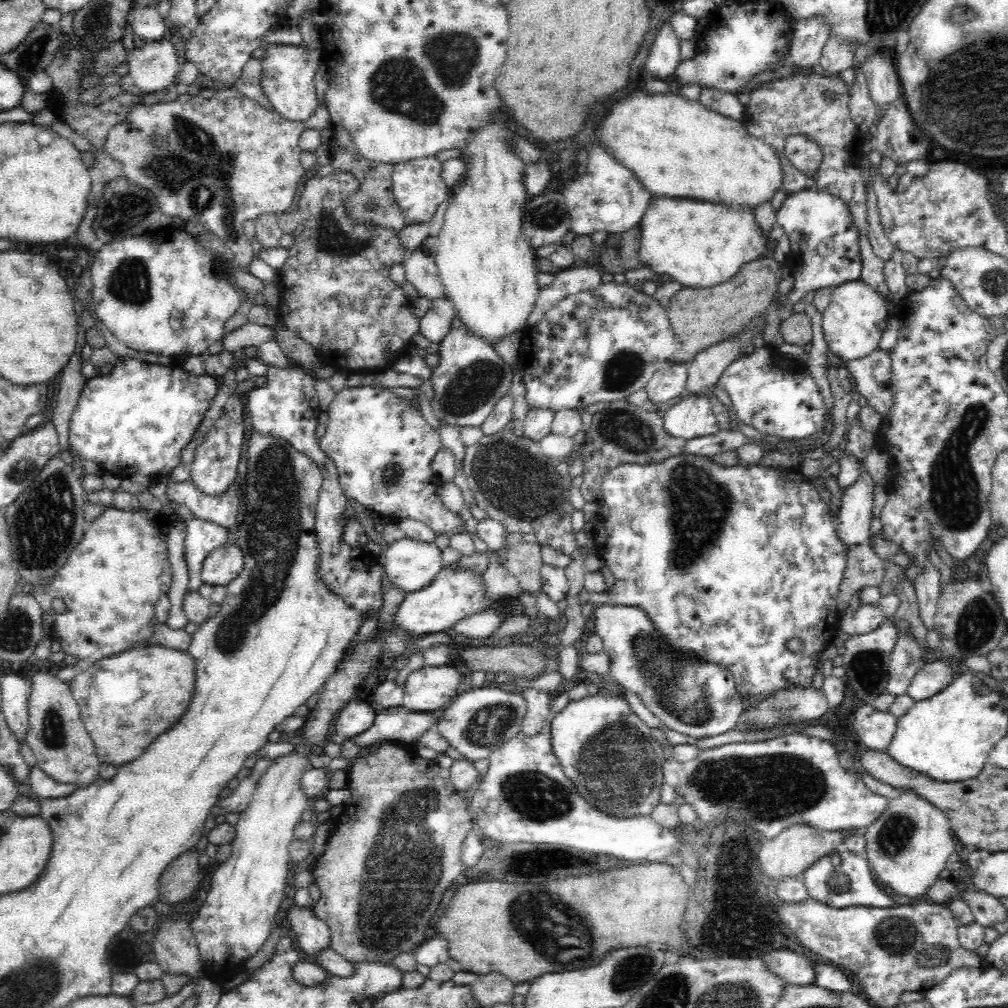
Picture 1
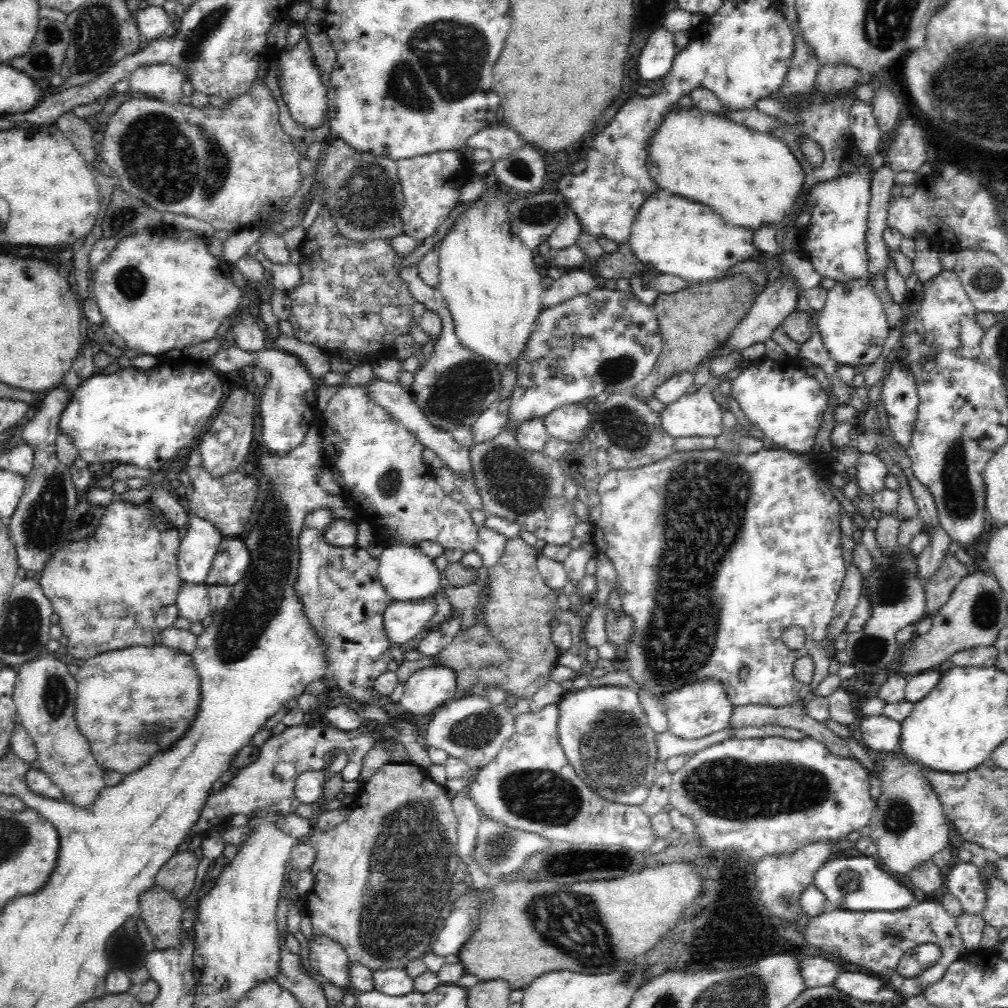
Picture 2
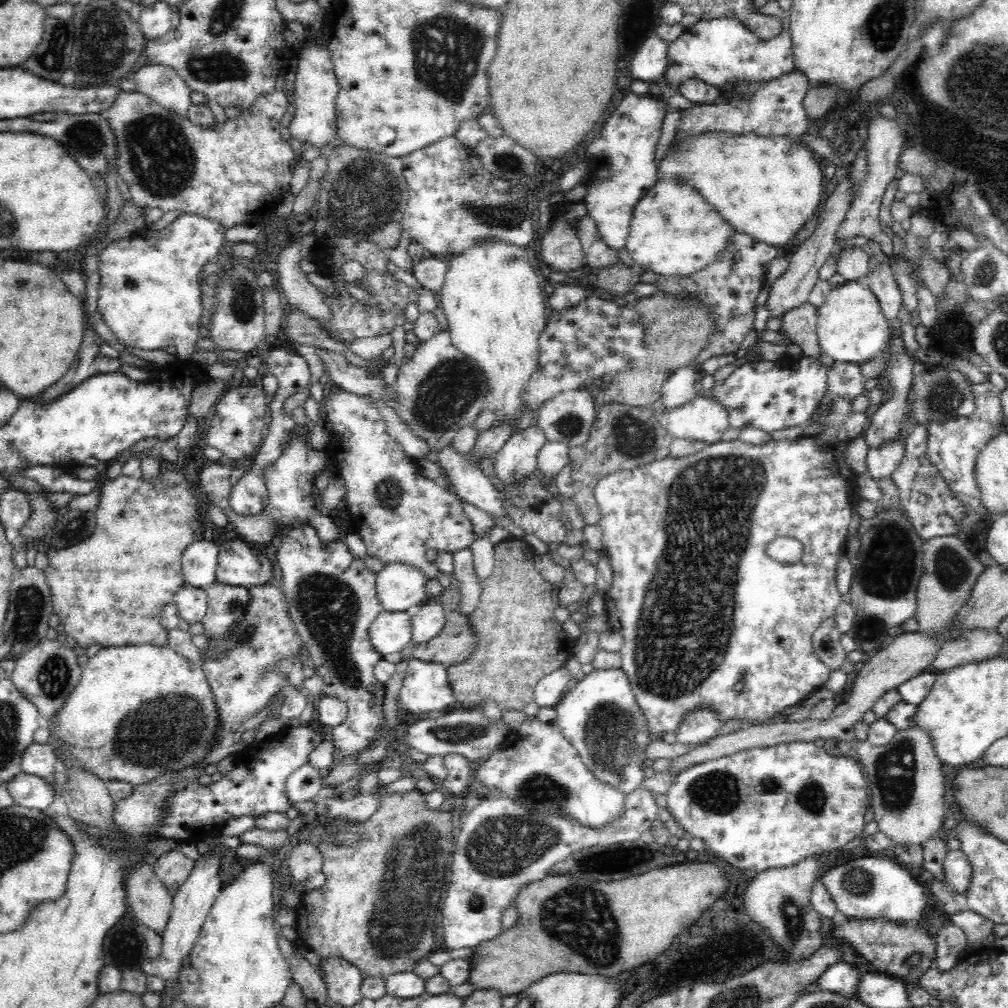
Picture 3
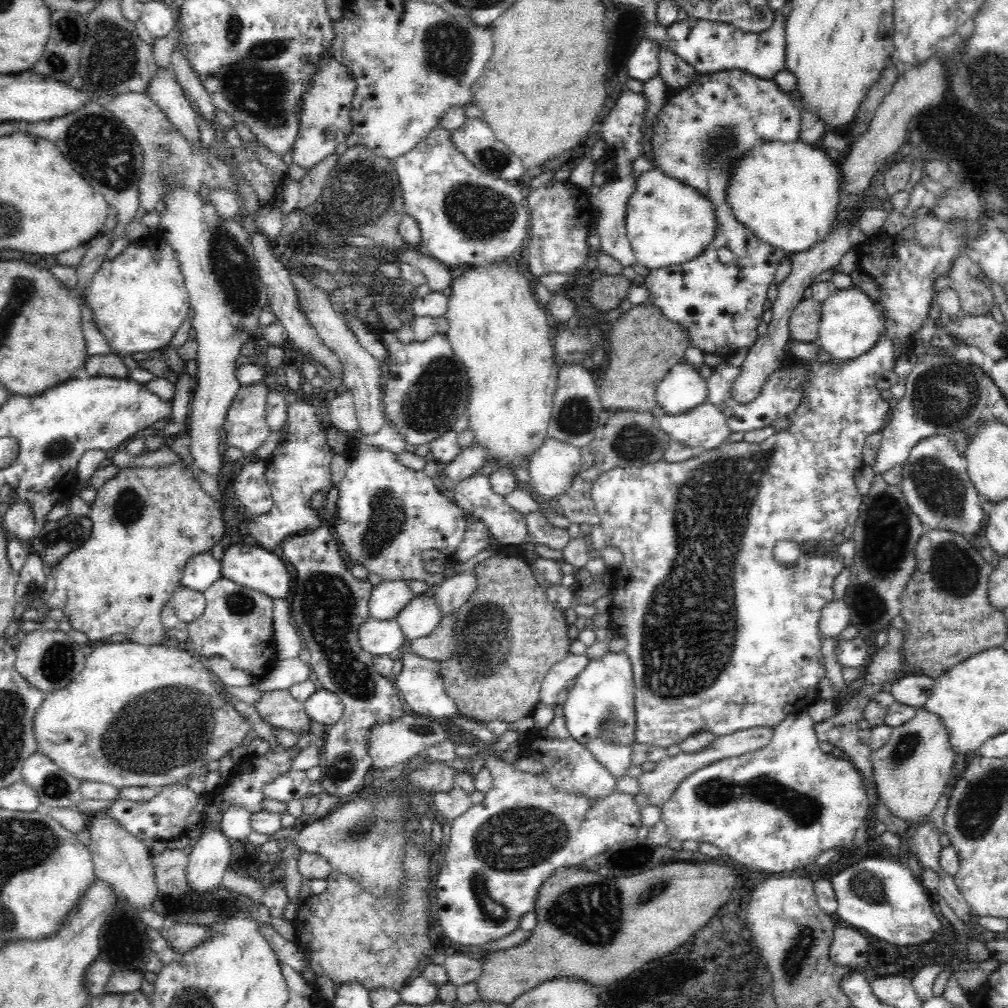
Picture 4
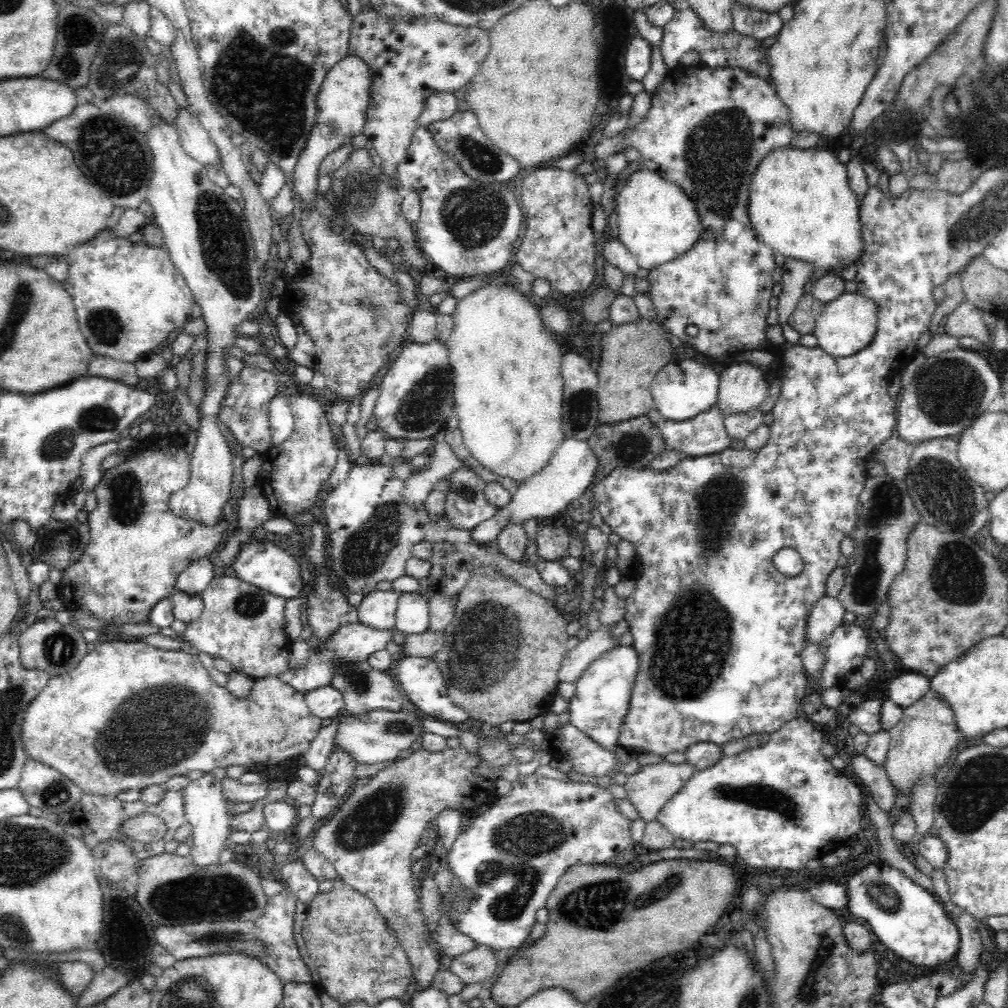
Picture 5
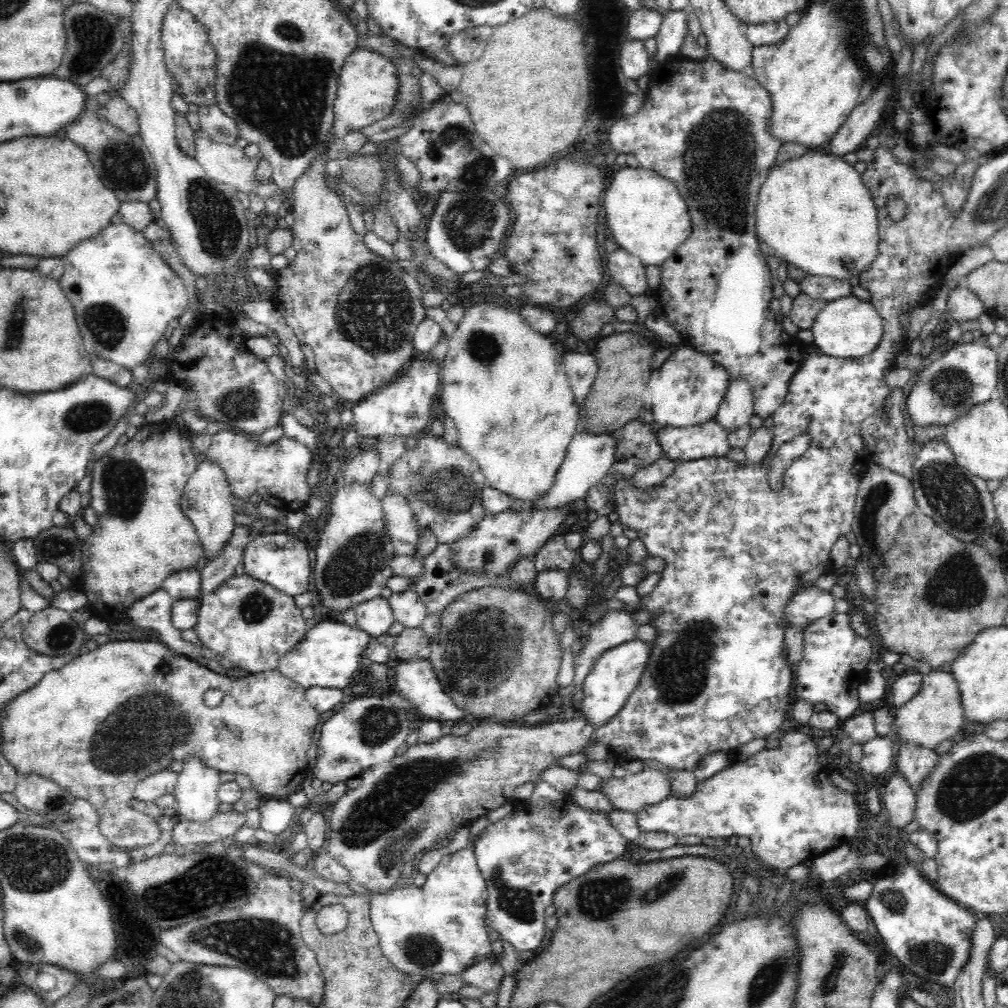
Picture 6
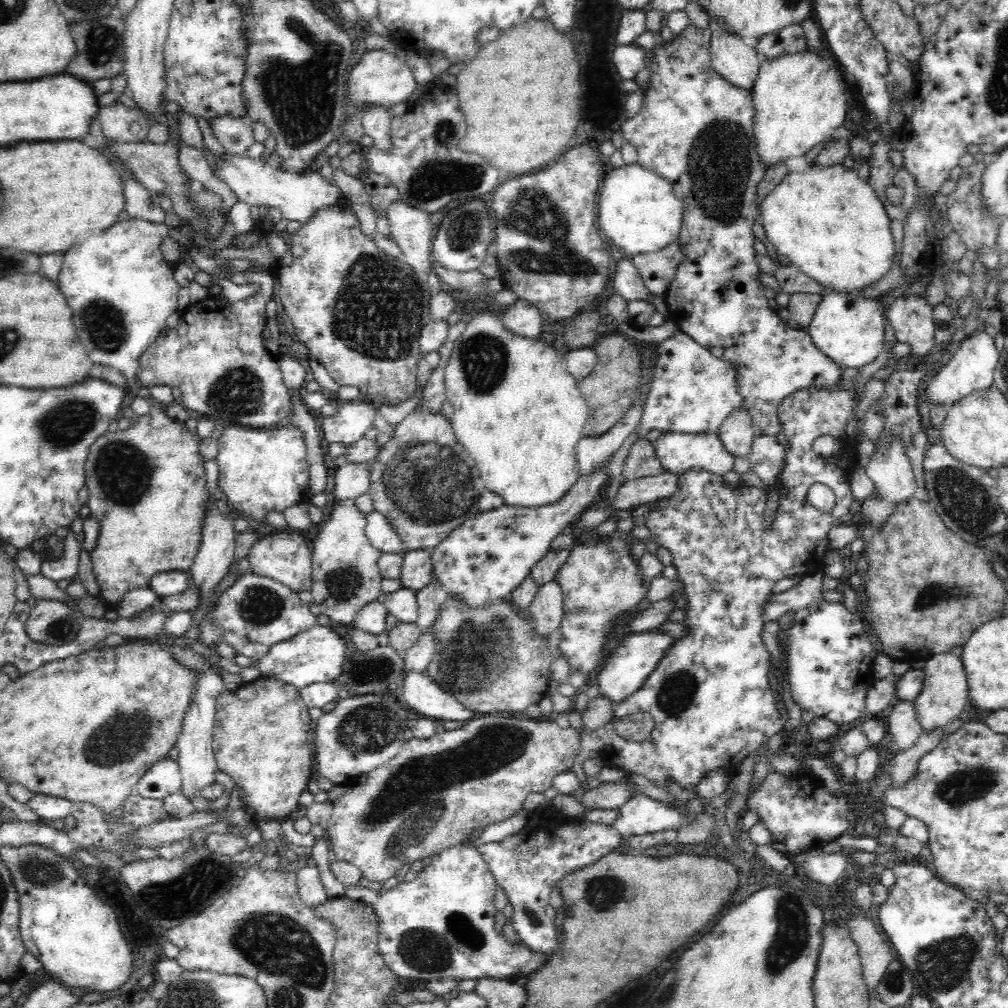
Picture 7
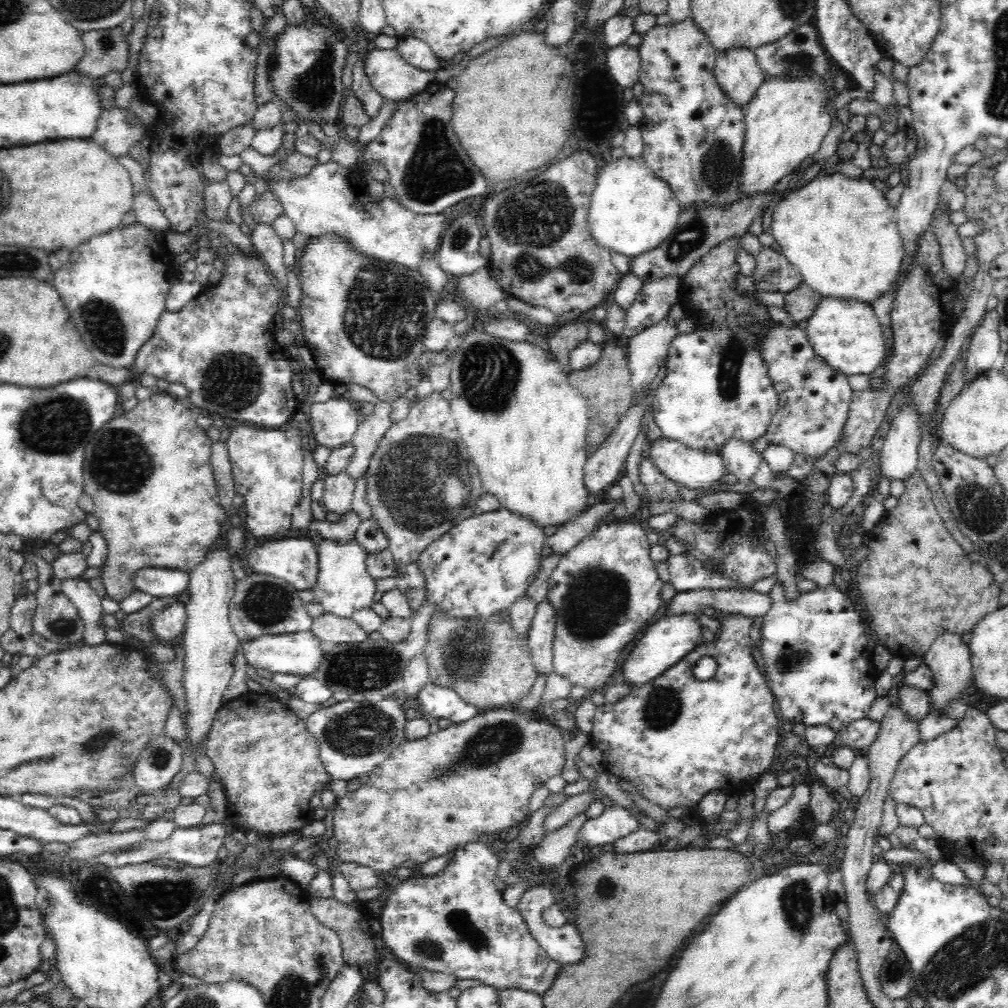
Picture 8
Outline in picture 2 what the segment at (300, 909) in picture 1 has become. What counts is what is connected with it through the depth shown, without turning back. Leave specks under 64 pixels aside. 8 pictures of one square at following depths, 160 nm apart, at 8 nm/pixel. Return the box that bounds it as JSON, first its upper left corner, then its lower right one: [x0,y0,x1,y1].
[310,934,348,988]

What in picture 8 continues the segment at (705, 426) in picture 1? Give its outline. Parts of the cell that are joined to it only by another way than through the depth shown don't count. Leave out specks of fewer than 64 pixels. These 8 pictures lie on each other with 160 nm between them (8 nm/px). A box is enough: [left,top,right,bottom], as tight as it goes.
[646,437,726,488]

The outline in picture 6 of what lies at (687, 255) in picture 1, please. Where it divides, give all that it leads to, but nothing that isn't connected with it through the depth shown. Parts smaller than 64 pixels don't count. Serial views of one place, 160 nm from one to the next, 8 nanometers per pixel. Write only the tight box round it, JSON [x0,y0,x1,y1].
[602,167,690,267]

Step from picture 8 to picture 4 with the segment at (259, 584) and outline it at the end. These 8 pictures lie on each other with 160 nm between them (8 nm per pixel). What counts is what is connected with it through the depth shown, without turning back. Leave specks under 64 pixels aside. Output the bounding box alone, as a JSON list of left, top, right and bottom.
[187,577,276,677]

